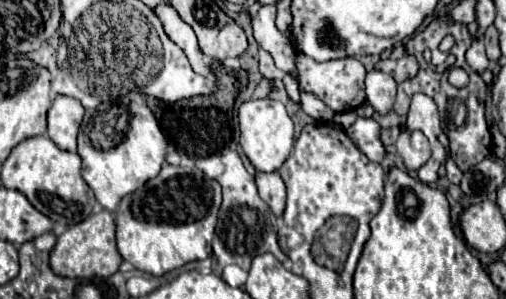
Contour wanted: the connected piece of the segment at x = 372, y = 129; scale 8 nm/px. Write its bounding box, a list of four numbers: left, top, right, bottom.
[347,119,379,151]

